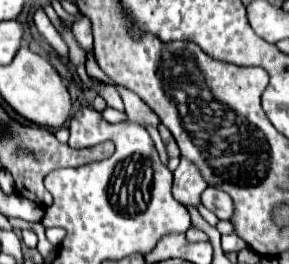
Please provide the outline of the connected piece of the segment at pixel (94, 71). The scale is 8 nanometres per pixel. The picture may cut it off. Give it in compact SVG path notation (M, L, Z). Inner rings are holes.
M89 52L89 54L87 54L87 74L89 74L91 78L97 78L97 80L105 82L105 84L113 84L113 82L111 82L111 78L109 78L109 76L105 76L105 74L103 74L103 70L97 66L97 62L95 62L95 58L93 58L93 52Z

